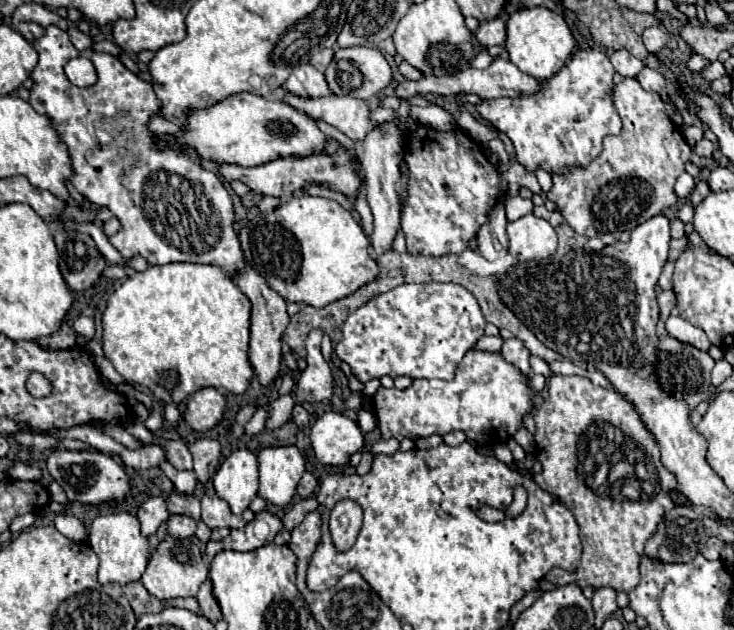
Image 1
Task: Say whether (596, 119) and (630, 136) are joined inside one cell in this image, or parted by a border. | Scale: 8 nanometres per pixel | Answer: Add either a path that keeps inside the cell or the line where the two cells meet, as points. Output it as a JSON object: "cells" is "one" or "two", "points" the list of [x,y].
{"cells":"two","points":[[575,170],[589,166],[590,162],[593,162],[600,155],[606,136],[618,135],[622,131],[623,124],[613,99],[615,85]]}

